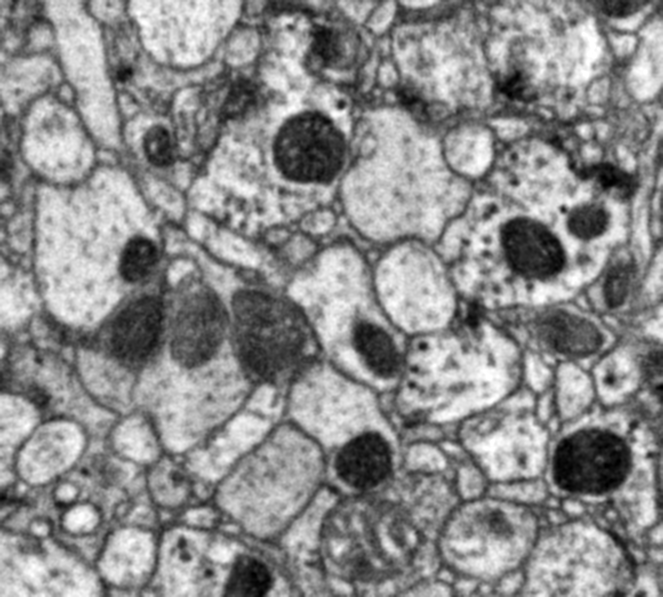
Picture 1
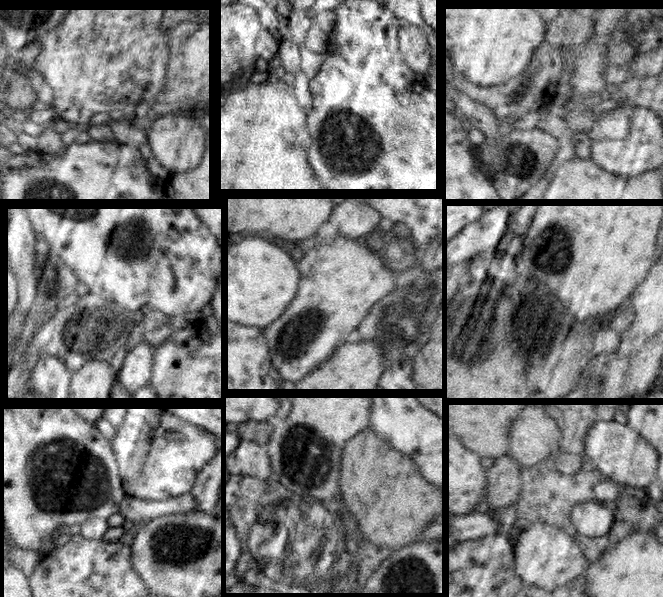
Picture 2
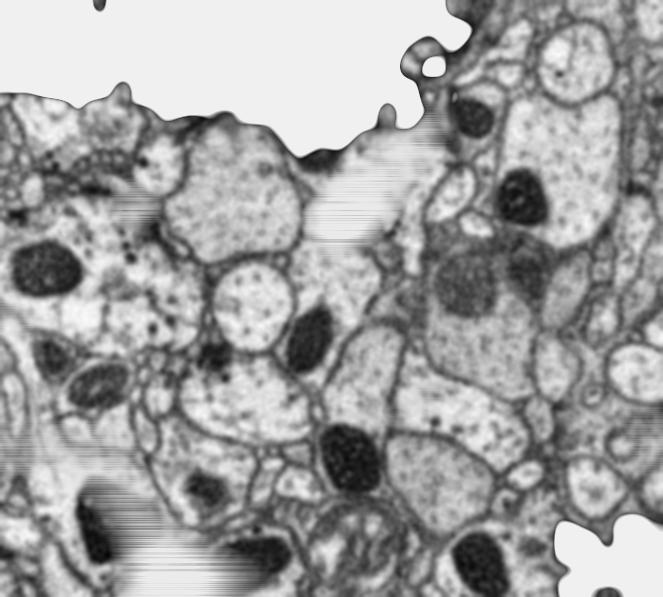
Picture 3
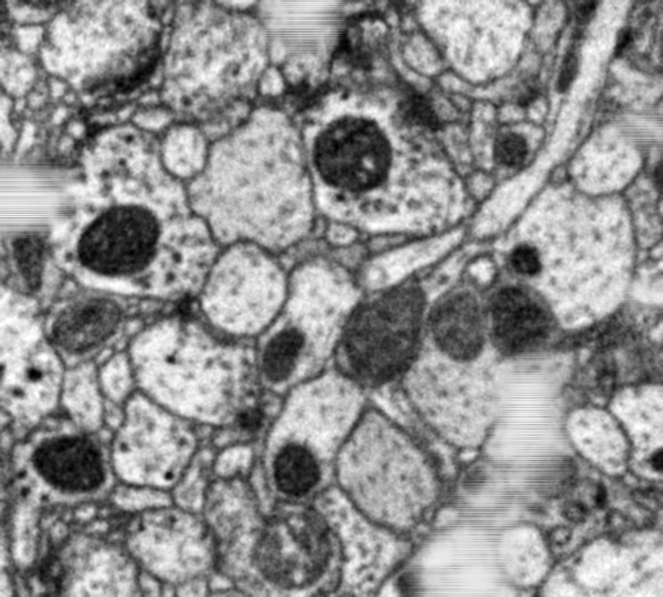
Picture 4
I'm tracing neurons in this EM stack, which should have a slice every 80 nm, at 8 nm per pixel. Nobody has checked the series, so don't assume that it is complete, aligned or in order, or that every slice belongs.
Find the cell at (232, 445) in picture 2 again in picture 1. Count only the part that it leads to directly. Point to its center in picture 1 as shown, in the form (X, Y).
(471, 484)

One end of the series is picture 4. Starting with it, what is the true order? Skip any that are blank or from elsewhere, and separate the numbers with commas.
4, 1, 2, 3

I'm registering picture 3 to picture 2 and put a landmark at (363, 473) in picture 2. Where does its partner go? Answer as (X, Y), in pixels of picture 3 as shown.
(408, 461)

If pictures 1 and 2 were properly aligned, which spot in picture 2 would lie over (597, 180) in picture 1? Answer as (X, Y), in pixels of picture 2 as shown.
(42, 167)

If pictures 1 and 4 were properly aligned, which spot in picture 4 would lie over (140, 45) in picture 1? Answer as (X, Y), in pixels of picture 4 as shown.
(526, 55)

